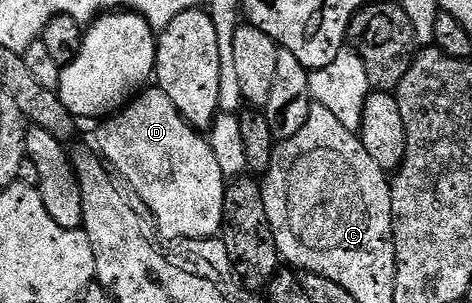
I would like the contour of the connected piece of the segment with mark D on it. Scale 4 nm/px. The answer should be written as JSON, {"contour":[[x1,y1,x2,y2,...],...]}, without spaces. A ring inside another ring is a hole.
{"contour":[[144,89,118,112,100,121,98,126,98,153,110,163,120,179,123,177,135,189,134,197,139,197,155,213,155,226,165,237,171,238,167,240,213,238,222,231,227,182,217,165,217,156,213,156,210,141,183,119,163,90]]}

